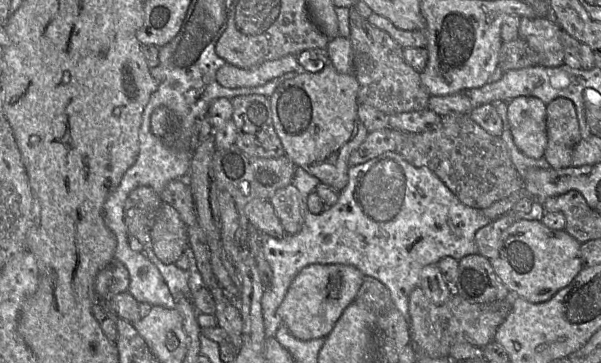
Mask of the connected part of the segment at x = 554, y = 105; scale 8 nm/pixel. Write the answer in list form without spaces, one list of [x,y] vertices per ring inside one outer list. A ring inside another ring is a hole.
[[[557,98],[546,105],[546,129],[547,147],[544,158],[554,170],[570,167],[573,150],[581,140],[572,101]]]

